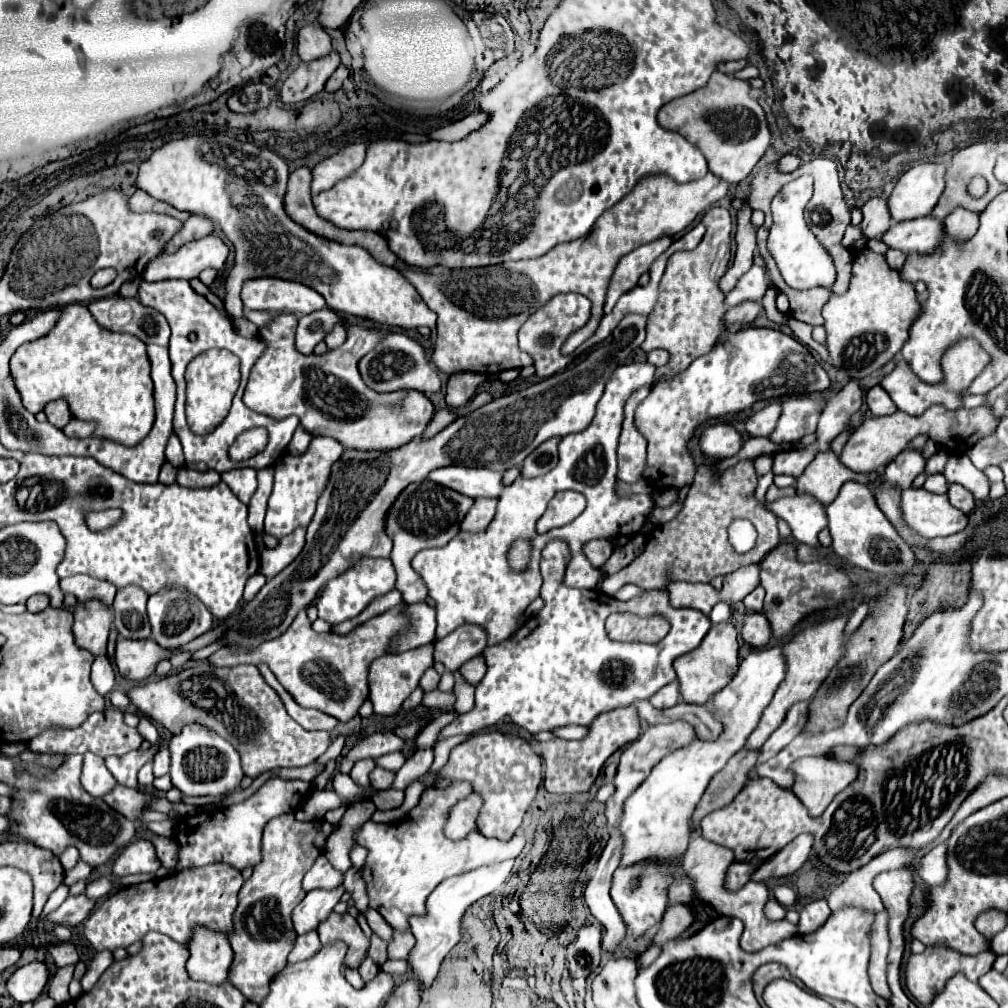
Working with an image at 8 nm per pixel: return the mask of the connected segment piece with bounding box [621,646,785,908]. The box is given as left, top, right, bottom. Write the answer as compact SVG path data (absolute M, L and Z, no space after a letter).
M781 646L755 650L753 654L743 658L737 676L733 676L733 680L711 698L713 716L723 724L723 732L719 734L719 738L717 740L695 738L689 746L679 748L673 754L665 756L653 768L649 778L639 786L639 790L631 798L627 798L621 820L621 832L625 836L621 866L633 866L645 860L657 864L675 862L675 866L679 866L679 872L673 876L673 882L667 888L667 902L685 904L691 908L707 906L707 902L695 894L691 878L687 878L687 874L683 872L683 856L691 838L689 818L715 772L719 772L727 764L727 760L745 746L749 734L757 728L763 710L773 700L773 694L783 678L785 678L785 658Z

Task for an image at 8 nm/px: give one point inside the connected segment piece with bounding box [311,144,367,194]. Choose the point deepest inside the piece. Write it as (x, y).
(344, 163)

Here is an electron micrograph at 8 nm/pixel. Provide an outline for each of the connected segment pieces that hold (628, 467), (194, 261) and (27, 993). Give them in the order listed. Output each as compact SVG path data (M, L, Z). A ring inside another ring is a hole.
M643 386L631 394L625 402L625 420L623 420L623 430L619 436L619 446L617 446L617 478L623 482L637 482L643 474L645 468L645 438L635 430L633 424L633 412L643 402L643 398L649 394L649 386Z
M215 234L205 236L201 240L195 240L185 244L175 256L162 253L155 262L149 262L149 266L143 272L143 278L153 280L167 280L167 278L197 278L197 274L203 268L215 268L221 270L225 260L229 256L229 246Z
M31 962L13 972L13 976L7 982L7 990L13 996L13 1000L21 1004L33 1002L43 994L49 978L49 968L43 962Z

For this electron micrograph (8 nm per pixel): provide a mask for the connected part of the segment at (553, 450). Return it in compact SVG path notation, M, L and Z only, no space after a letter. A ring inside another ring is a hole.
M561 436L549 438L547 442L543 442L541 446L537 446L523 462L521 466L521 476L523 478L535 478L535 476L543 476L549 470L555 468L557 464L557 444L559 444Z

